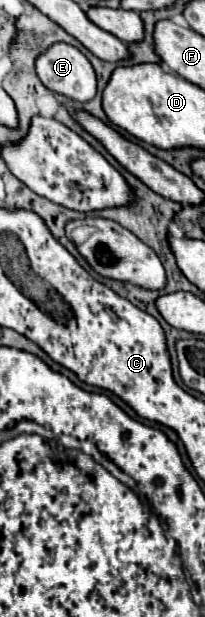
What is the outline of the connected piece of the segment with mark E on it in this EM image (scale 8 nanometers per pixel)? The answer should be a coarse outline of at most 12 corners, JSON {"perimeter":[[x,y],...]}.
{"perimeter":[[56,43],[36,61],[54,93],[86,103],[96,95],[92,63]]}

